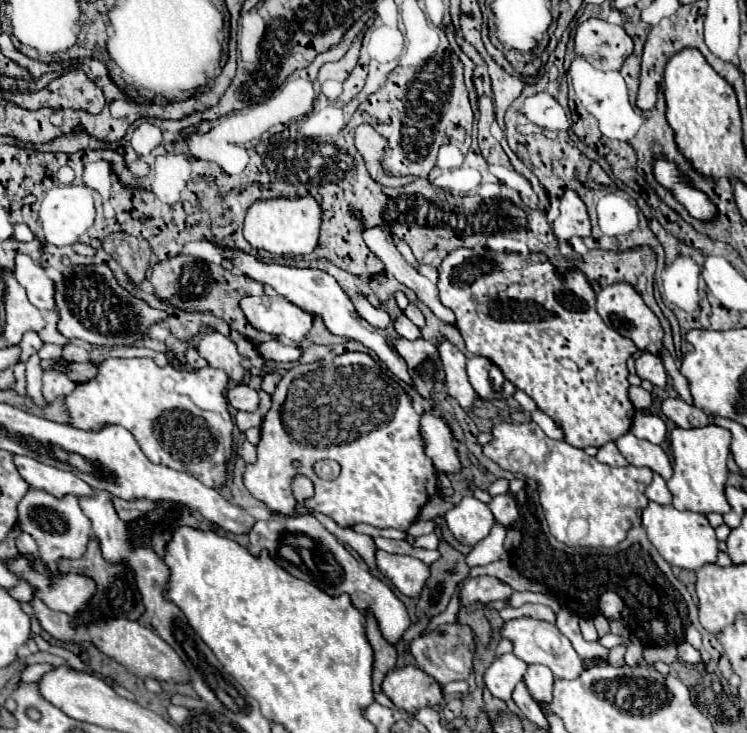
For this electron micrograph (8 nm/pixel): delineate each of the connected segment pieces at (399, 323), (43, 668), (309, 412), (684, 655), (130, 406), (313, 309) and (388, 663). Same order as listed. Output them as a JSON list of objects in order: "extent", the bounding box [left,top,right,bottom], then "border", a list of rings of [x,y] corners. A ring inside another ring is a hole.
[{"extent":[393,314,421,340],"border":[[[403,314],[403,316],[399,316],[395,322],[393,322],[393,328],[395,328],[395,332],[401,336],[401,338],[407,338],[407,340],[417,340],[417,338],[421,338],[421,330]]]},{"extent":[21,664,55,682],"border":[[[31,664],[23,670],[21,680],[23,682],[39,682],[47,672],[51,672],[55,666],[53,664]]]},{"extent":[243,352,437,530],"border":[[[345,352],[343,356],[337,356],[333,360],[333,366],[319,366],[319,364],[299,364],[291,370],[287,370],[287,374],[281,378],[281,382],[277,384],[275,392],[273,392],[273,406],[271,410],[267,412],[267,416],[263,418],[263,424],[261,424],[261,440],[257,444],[257,460],[253,464],[247,464],[245,466],[245,472],[243,472],[243,484],[245,488],[257,498],[261,500],[263,504],[267,504],[273,512],[279,512],[283,516],[293,516],[295,512],[295,506],[297,506],[297,500],[293,498],[293,492],[291,492],[291,480],[297,476],[297,474],[305,474],[313,480],[315,484],[315,496],[305,500],[305,506],[315,510],[315,512],[321,512],[325,516],[329,516],[331,520],[335,520],[341,528],[349,528],[349,526],[355,526],[355,524],[371,524],[371,526],[377,526],[377,528],[397,528],[397,530],[407,530],[419,516],[419,510],[427,504],[429,498],[433,498],[437,494],[437,474],[435,474],[435,468],[431,464],[431,460],[425,456],[425,446],[423,446],[423,440],[421,440],[421,432],[419,432],[419,414],[413,410],[413,404],[409,400],[409,396],[403,392],[403,388],[397,384],[395,378],[391,378],[389,374],[385,374],[379,364],[367,356],[367,354],[361,354],[361,352]],[[323,458],[331,458],[331,460],[337,460],[339,466],[341,466],[341,474],[335,478],[335,480],[321,480],[315,472],[313,472],[313,464],[317,460],[323,460]]]},{"extent":[679,644,701,664],"border":[[[679,644],[679,658],[683,660],[683,662],[687,662],[687,664],[699,664],[701,662],[701,656],[699,656],[699,652],[691,646],[691,644]]]},{"extent":[65,358,235,488],"border":[[[109,358],[99,366],[99,372],[93,380],[77,384],[73,394],[65,398],[65,404],[69,408],[71,424],[81,430],[99,430],[105,424],[117,424],[127,428],[135,440],[139,442],[139,448],[143,454],[153,462],[161,464],[173,470],[187,472],[201,480],[203,484],[211,488],[219,488],[225,482],[225,466],[233,454],[233,438],[231,432],[235,428],[235,420],[229,414],[229,406],[225,400],[229,378],[223,370],[217,368],[203,368],[203,370],[187,370],[187,368],[175,368],[167,364],[165,368],[159,368],[149,358]]]},{"extent":[223,250,413,386],"border":[[[223,250],[223,256],[235,264],[237,272],[275,288],[291,304],[295,304],[297,308],[303,308],[303,312],[319,316],[331,334],[337,334],[337,336],[349,338],[349,340],[357,340],[363,346],[367,346],[369,350],[373,350],[379,356],[379,360],[385,362],[389,372],[393,372],[405,384],[413,386],[411,374],[407,370],[407,362],[395,352],[395,342],[393,340],[389,342],[375,326],[371,326],[357,314],[353,302],[349,300],[349,296],[345,294],[345,290],[337,284],[337,280],[333,276],[329,276],[327,272],[321,272],[321,270],[313,270],[313,268],[291,268],[291,266],[281,266],[281,264],[263,264],[261,260],[249,256],[245,252],[239,252],[239,250]]]},{"extent":[367,614,397,692],"border":[[[367,614],[367,638],[373,648],[373,690],[381,692],[381,682],[383,682],[385,674],[395,668],[397,652],[395,652],[395,646],[391,646],[389,642],[383,640],[383,636],[377,628],[377,622],[371,614]]]}]

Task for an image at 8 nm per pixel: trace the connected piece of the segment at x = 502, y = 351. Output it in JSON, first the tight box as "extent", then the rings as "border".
{"extent":[437,248,637,448],"border":[[[457,248],[441,264],[437,288],[441,302],[457,316],[457,328],[467,350],[497,364],[505,378],[533,398],[537,408],[563,430],[567,444],[575,448],[601,448],[629,432],[635,406],[627,396],[627,358],[635,354],[637,348],[629,338],[609,328],[595,312],[595,292],[579,270],[557,274],[543,254],[519,256]]]}

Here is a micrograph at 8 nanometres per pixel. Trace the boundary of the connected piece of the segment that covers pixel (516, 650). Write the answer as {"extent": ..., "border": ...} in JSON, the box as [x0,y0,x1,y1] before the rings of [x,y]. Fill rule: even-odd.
{"extent":[499,618,583,680],"border":[[[519,618],[509,620],[499,628],[501,638],[507,638],[513,644],[513,654],[521,658],[527,664],[543,664],[553,672],[555,680],[575,680],[575,676],[581,676],[583,662],[577,656],[571,642],[557,630],[555,624],[535,620],[535,618]]]}

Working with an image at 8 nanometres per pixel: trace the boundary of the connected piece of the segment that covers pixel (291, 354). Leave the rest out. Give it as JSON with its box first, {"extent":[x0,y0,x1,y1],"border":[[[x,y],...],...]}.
{"extent":[257,340,301,364],"border":[[[271,340],[271,342],[265,342],[265,344],[257,344],[257,350],[265,360],[275,362],[275,364],[293,362],[293,360],[299,360],[299,356],[301,356],[299,346],[293,346],[293,344],[281,342],[281,340]]]}

